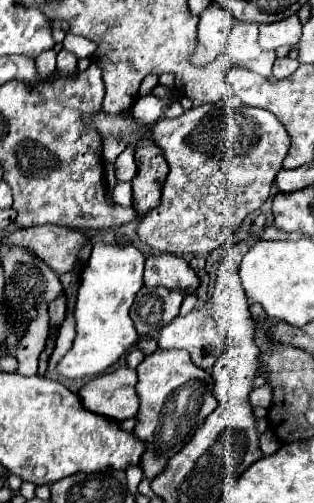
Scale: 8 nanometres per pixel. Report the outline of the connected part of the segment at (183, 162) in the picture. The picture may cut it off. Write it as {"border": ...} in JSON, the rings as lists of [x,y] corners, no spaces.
{"border":[[[230,101],[192,107],[176,119],[162,117],[152,125],[134,129],[134,137],[142,137],[144,133],[150,133],[156,145],[162,147],[170,173],[162,185],[160,205],[142,215],[136,233],[152,249],[172,255],[208,255],[226,243],[234,235],[236,225],[258,211],[268,199],[274,177],[282,169],[282,161],[290,147],[290,135],[270,111],[248,105],[230,105]]]}

